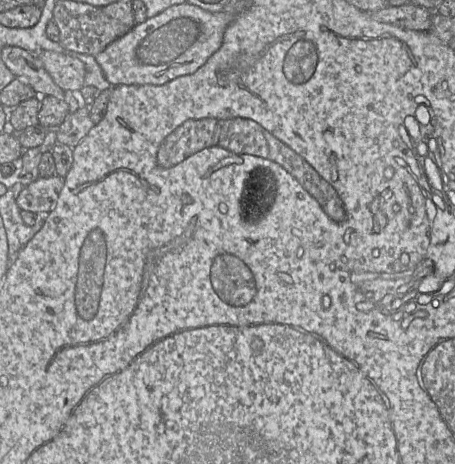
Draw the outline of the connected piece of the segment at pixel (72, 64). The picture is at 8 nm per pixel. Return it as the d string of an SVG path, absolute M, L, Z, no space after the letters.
M53 51L39 52L38 58L57 86L69 95L78 95L84 87L85 65L69 54Z

